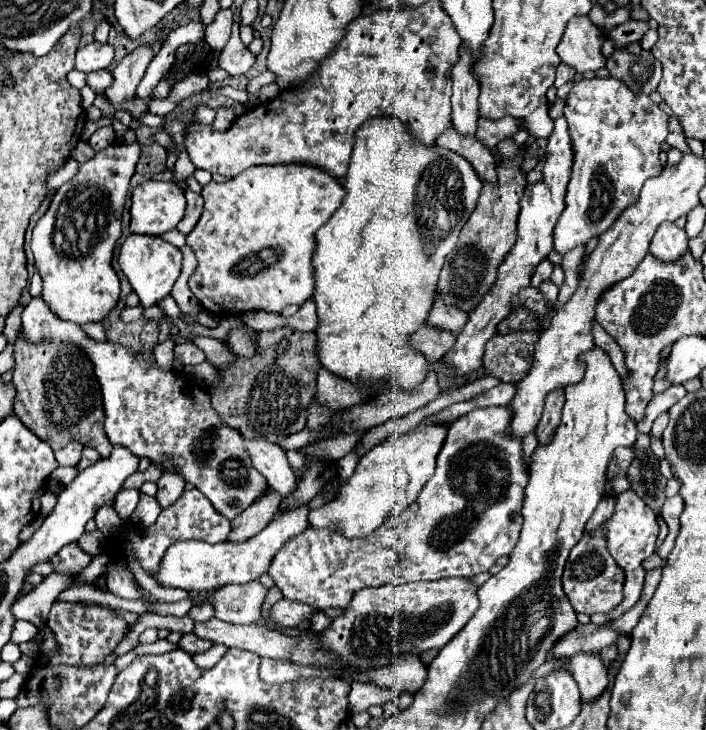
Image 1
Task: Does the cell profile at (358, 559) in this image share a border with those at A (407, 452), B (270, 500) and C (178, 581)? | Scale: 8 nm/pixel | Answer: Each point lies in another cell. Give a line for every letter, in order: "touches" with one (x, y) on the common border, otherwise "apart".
A: touches (394, 513)
B: apart
C: touches (285, 543)

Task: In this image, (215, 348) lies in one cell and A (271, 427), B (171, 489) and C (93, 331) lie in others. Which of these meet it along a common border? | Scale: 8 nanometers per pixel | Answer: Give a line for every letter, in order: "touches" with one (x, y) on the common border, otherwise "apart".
A: touches (228, 364)
B: apart
C: apart

